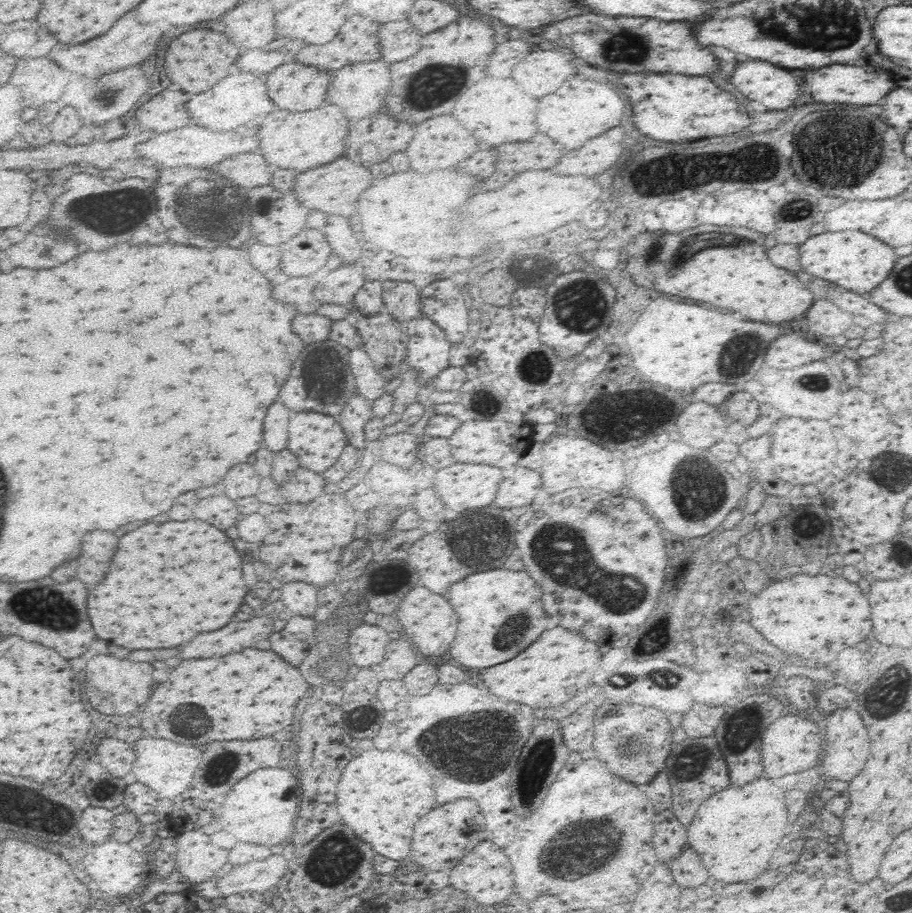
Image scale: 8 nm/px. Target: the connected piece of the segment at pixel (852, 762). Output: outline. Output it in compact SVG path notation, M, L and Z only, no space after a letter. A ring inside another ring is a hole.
M836 710L826 724L824 770L840 780L854 778L868 760L870 738L858 712Z

